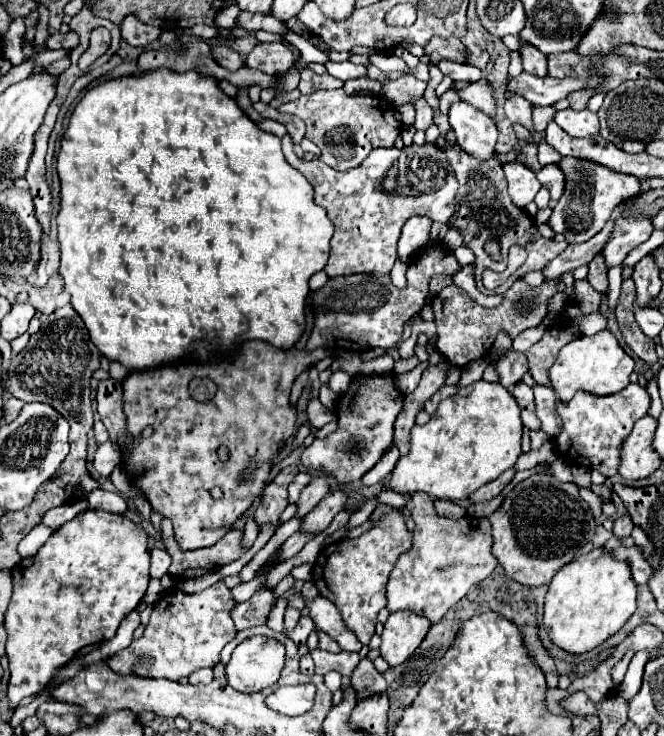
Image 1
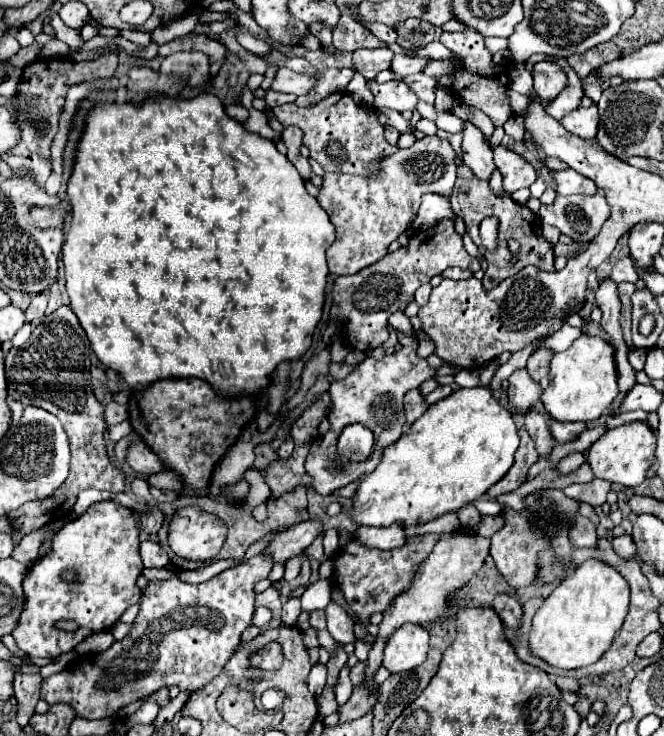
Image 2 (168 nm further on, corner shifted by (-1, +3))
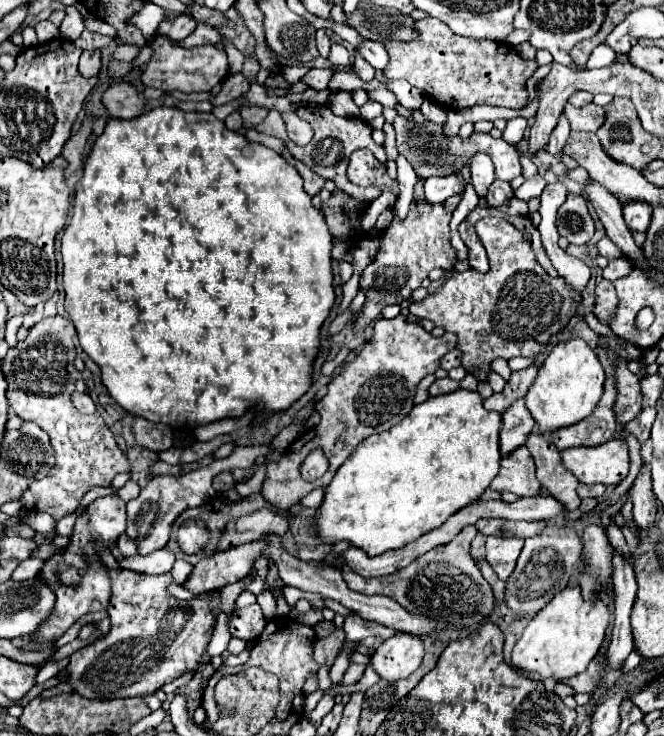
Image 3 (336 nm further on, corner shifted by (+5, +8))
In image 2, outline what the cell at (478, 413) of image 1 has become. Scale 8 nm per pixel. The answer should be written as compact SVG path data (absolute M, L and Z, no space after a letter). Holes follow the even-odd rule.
M460 388L456 394L450 394L448 398L428 406L422 418L418 418L410 426L408 434L404 434L398 442L390 444L384 450L378 468L372 474L364 476L360 482L352 516L362 526L390 526L392 522L410 526L418 520L428 522L446 512L456 512L464 504L480 498L510 470L518 444L520 438L512 412L502 406L488 388Z

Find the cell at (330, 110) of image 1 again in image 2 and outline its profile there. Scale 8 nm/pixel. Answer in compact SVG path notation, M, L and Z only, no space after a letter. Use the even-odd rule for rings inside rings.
M346 92L330 94L318 104L300 108L294 102L272 108L274 116L284 126L300 126L304 132L304 144L310 148L310 156L322 164L326 172L346 172L346 174L368 174L366 170L372 162L386 154L394 154L398 148L388 144L384 138L384 126L378 122L378 112L368 106L360 106Z

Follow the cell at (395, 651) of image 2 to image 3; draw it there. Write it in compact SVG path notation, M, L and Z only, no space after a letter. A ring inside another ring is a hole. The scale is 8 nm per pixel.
M396 633L372 655L372 669L386 681L400 681L414 673L424 657L422 639L410 633Z

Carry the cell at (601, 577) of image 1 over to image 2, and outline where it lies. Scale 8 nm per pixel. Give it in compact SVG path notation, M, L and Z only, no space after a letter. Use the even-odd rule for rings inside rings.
M586 560L566 576L544 600L532 620L530 650L550 666L572 670L594 664L612 644L628 616L630 586L624 576L602 560Z

